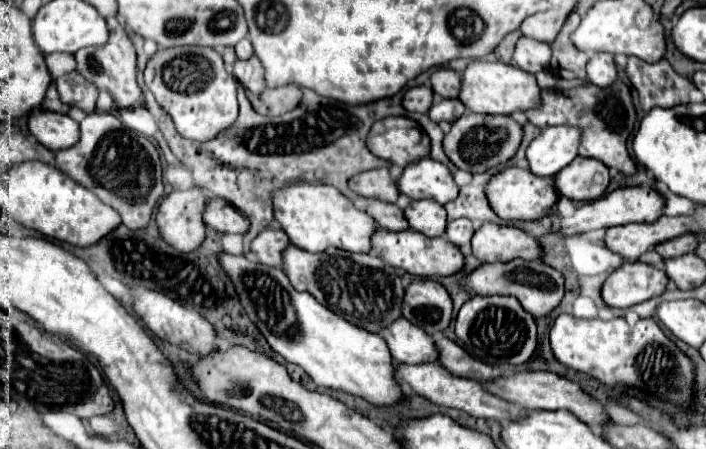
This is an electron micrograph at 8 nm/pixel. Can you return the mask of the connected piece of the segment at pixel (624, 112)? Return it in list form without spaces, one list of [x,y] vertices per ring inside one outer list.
[[[618,82],[610,88],[584,86],[572,90],[542,90],[542,106],[526,112],[528,120],[538,128],[568,124],[580,126],[584,130],[584,138],[580,144],[580,156],[596,158],[604,162],[608,168],[616,168],[622,174],[634,174],[636,164],[628,154],[626,142],[636,124],[636,110],[632,104],[630,90],[624,82]]]

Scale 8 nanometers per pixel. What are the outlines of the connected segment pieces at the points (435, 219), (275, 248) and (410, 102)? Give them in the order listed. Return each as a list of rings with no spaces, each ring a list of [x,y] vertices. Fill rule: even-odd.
[[[412,200],[404,210],[412,230],[422,232],[428,238],[444,236],[446,230],[446,210],[434,200]]]
[[[266,228],[252,242],[252,252],[256,254],[256,258],[262,264],[282,268],[282,252],[284,252],[284,246],[290,246],[288,236],[282,230]]]
[[[416,86],[416,88],[410,88],[410,90],[404,94],[402,106],[404,106],[408,112],[426,114],[426,112],[430,110],[430,106],[432,106],[432,100],[434,100],[432,88],[428,88],[428,86]]]

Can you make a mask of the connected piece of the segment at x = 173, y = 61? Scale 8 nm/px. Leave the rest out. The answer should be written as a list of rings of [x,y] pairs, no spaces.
[[[176,46],[176,48],[166,48],[156,52],[144,70],[144,82],[156,96],[156,102],[172,116],[176,130],[190,140],[196,142],[208,142],[216,138],[222,130],[234,124],[238,118],[238,100],[236,100],[236,88],[238,80],[230,76],[224,68],[222,56],[214,48],[202,48],[202,46]]]

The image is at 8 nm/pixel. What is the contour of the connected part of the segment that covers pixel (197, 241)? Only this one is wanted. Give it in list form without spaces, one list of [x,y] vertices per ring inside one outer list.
[[[202,188],[176,190],[162,198],[156,216],[162,238],[180,252],[196,250],[206,238],[202,220],[206,202],[208,194]]]

